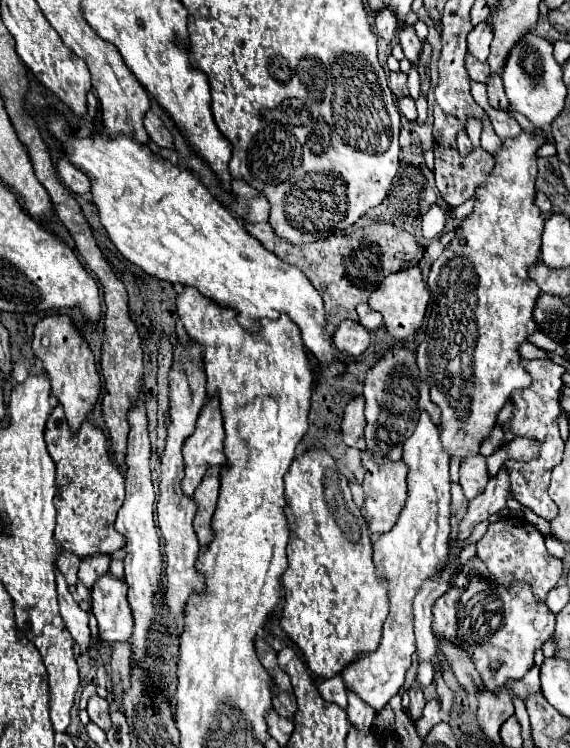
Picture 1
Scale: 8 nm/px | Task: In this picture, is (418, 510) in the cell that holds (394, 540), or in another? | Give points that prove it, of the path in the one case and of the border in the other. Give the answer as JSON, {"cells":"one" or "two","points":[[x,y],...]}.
{"cells":"one","points":[[407,523]]}

